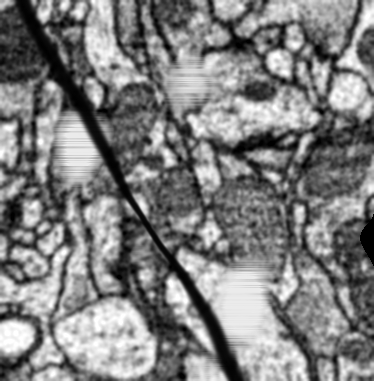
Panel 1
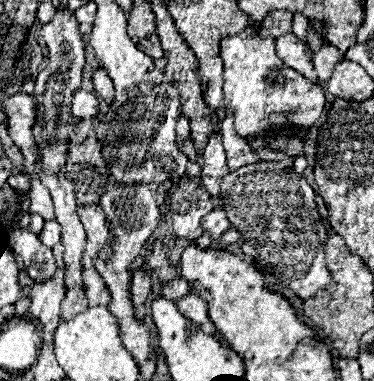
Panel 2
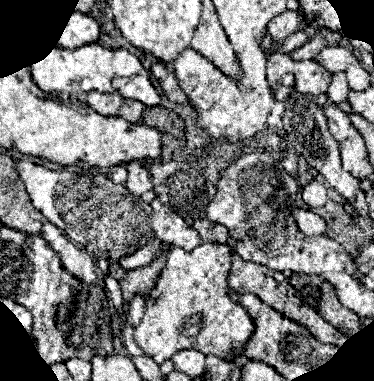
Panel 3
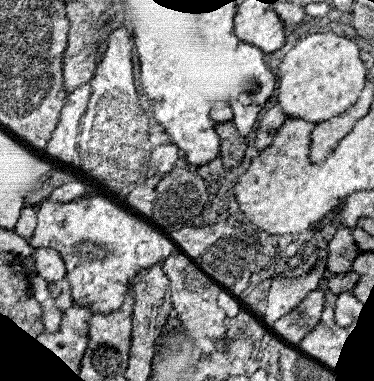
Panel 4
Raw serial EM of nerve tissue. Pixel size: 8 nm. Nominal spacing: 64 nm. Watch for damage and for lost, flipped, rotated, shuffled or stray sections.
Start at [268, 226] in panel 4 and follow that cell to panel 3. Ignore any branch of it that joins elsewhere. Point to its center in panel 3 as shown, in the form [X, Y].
[227, 110]

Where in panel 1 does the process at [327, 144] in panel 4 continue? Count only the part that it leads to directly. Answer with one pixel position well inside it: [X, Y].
[80, 292]

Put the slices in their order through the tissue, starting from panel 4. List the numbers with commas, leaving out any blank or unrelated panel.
4, 3, 1, 2

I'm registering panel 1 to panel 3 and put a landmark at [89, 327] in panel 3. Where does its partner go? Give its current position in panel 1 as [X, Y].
[338, 157]

